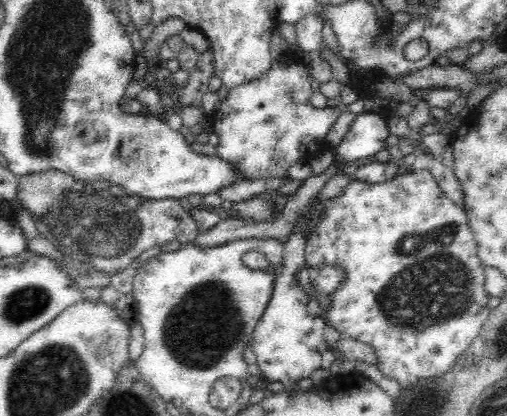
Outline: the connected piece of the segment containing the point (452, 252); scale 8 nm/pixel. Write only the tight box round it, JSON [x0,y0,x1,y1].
[304,169,490,390]

